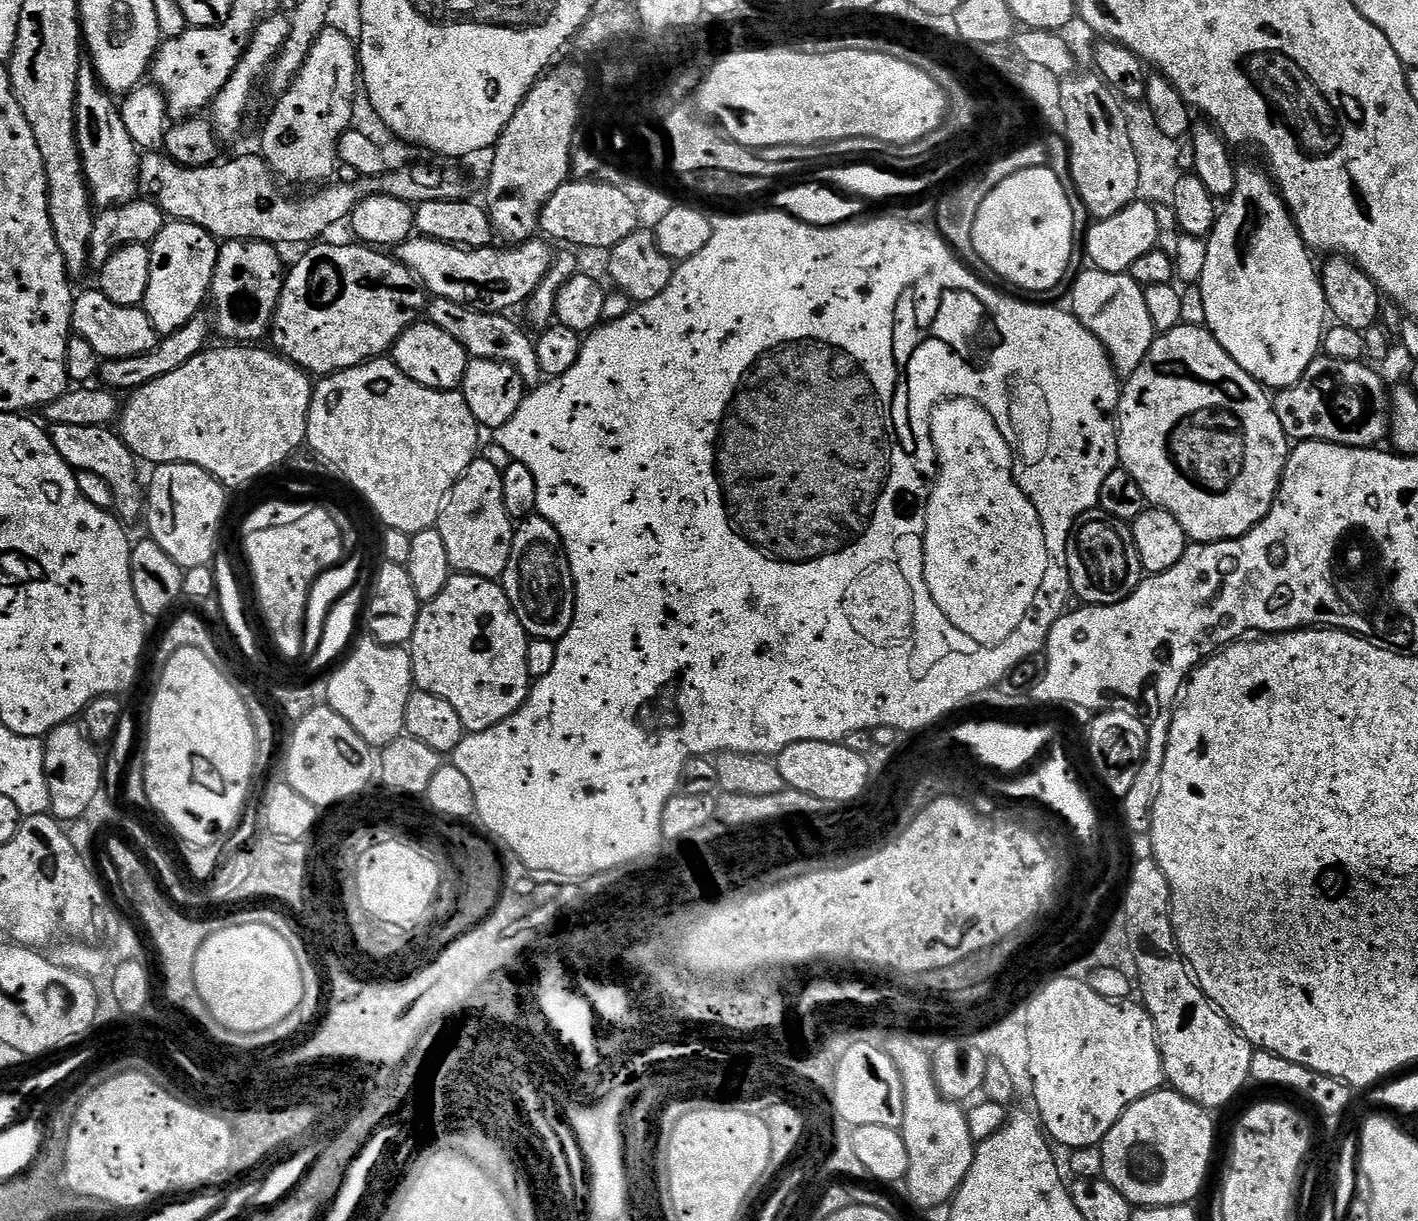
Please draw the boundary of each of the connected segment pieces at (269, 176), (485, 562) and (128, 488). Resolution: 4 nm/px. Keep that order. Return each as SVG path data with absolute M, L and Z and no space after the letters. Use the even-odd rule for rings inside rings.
M148 154L140 162L140 183L143 191L159 206L165 217L172 220L185 220L187 224L206 230L217 241L226 240L265 240L267 244L285 246L284 244L311 245L319 241L327 228L340 224L351 217L352 212L365 196L389 196L405 200L407 204L417 205L435 200L462 200L469 195L468 184L456 168L439 168L436 164L416 164L413 168L396 168L387 170L380 176L360 178L357 184L329 183L313 191L309 200L291 200L280 193L281 185L268 166L263 155L240 156L237 160L228 160L225 164L213 162L207 166L181 166L167 155Z
M477 458L466 466L444 499L435 528L442 534L450 566L457 573L481 576L487 580L503 577L512 553L514 520L504 505L504 478L501 465Z
M53 424L50 432L53 437L58 438L60 457L73 470L79 470L81 473L89 472L90 475L97 476L98 479L108 483L108 488L116 499L115 511L121 521L129 522L128 520L136 520L139 516L141 519L145 515L146 488L142 480L140 484L140 476L136 473L137 457L132 455L131 450L125 446L123 440L111 427Z

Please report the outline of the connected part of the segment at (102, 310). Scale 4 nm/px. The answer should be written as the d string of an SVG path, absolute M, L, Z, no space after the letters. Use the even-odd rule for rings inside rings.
M99 290L93 292L84 292L75 297L72 301L72 332L75 335L86 338L86 342L90 342L90 346L104 360L117 360L118 358L134 358L146 354L150 350L154 350L158 343L158 333L155 326L150 322L147 312L143 307L123 308L114 302L110 302L110 298L106 298L106 294Z

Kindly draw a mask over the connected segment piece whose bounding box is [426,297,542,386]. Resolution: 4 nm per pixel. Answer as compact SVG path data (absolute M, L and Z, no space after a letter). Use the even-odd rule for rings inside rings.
M435 297L429 301L426 308L429 323L438 326L456 339L473 359L498 360L515 366L516 372L523 378L525 385L537 385L542 378L538 366L538 356L535 343L512 319L505 313L485 312L469 305L452 302L449 299Z

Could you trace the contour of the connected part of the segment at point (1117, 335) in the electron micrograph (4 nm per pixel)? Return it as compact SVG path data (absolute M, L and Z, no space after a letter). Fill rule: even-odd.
M1087 271L1077 278L1076 285L1072 288L1070 311L1072 315L1080 319L1082 326L1086 326L1086 330L1090 330L1090 334L1094 334L1094 338L1098 338L1104 343L1104 349L1112 358L1112 367L1116 369L1121 377L1127 378L1132 375L1134 370L1138 370L1138 366L1150 350L1152 341L1158 335L1154 322L1151 321L1150 313L1146 308L1144 288L1141 287L1139 282L1132 280L1130 275L1122 272Z

